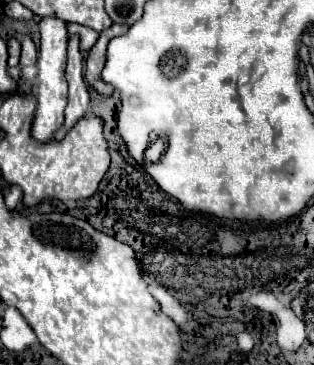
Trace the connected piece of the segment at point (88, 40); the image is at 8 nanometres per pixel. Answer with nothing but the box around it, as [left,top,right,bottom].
[69,24,99,52]

